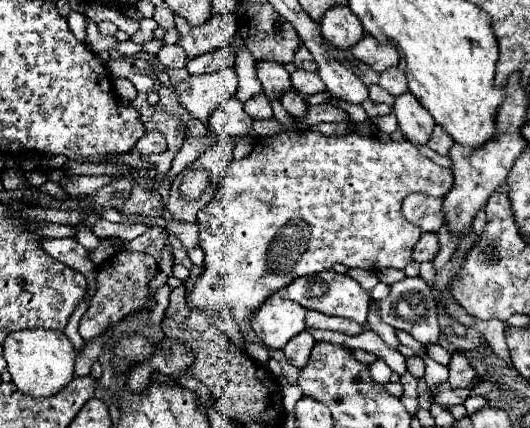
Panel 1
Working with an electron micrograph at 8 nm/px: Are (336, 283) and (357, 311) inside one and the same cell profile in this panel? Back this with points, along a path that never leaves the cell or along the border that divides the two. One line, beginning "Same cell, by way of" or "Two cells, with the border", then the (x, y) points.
Same cell, by way of (347, 300)

